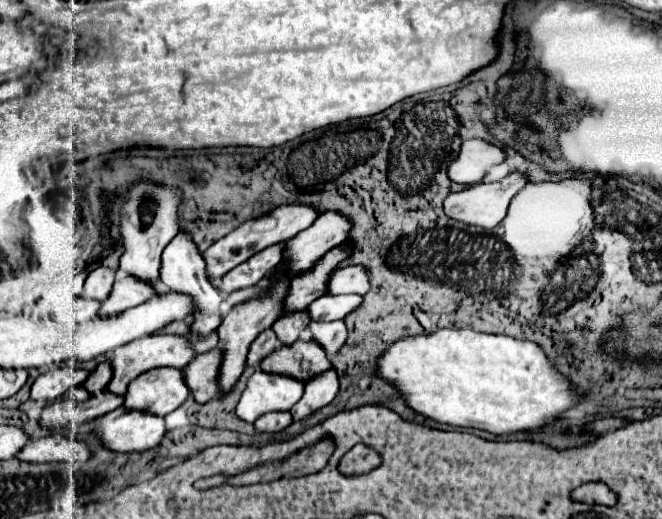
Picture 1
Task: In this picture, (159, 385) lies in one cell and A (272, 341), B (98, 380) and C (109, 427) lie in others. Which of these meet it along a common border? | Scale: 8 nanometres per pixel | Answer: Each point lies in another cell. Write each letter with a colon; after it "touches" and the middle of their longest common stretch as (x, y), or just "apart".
A: apart
B: apart
C: touches (143, 411)

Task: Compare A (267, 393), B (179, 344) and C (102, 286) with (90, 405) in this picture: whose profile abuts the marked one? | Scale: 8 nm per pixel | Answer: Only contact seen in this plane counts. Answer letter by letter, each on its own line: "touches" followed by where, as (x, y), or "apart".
A: apart
B: touches (114, 392)
C: apart

